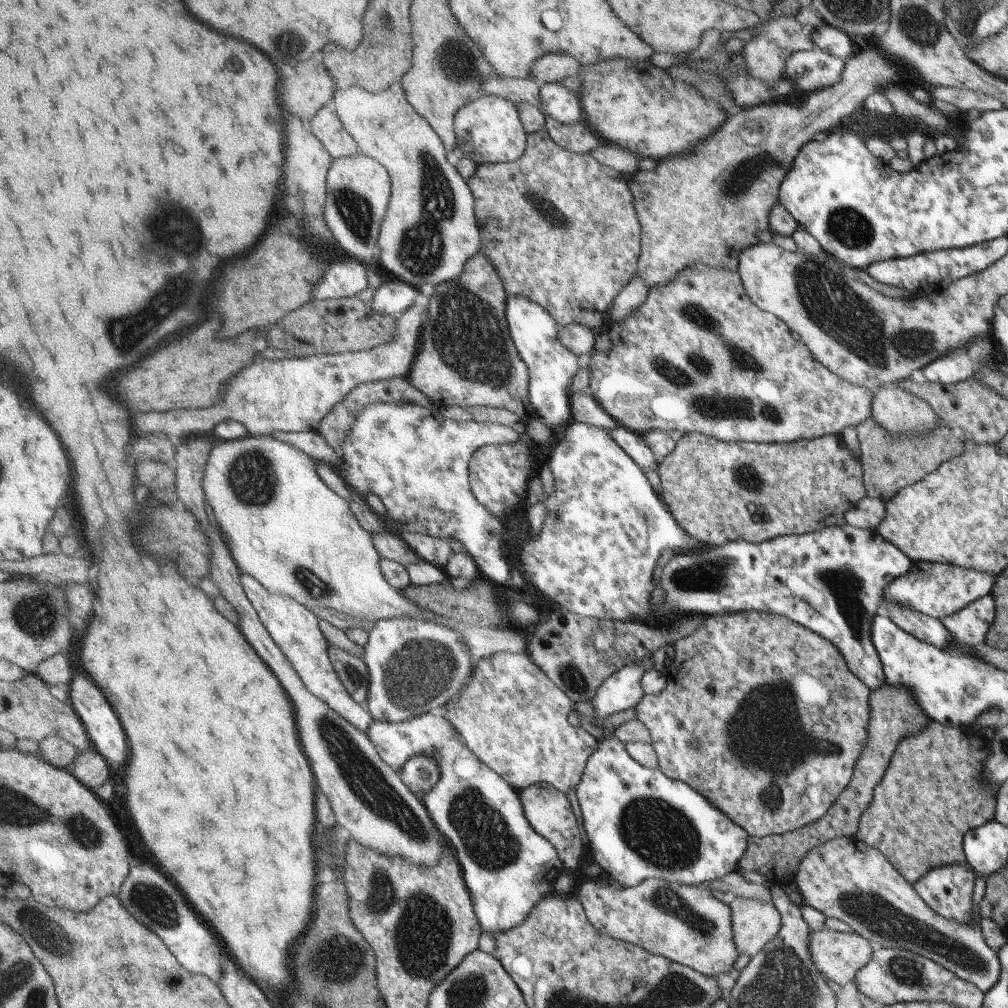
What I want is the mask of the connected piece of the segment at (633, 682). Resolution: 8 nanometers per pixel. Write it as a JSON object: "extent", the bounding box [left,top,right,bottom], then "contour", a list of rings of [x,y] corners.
{"extent":[590,666,645,720],"contour":[[[626,666],[606,678],[593,700],[590,700],[594,708],[594,717],[597,720],[605,720],[613,714],[635,708],[644,698],[644,690],[641,688],[642,676],[645,670],[638,666]]]}

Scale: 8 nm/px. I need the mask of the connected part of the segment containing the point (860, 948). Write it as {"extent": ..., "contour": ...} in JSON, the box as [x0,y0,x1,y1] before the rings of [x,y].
{"extent":[810,929,875,986],"contour":[[[833,929],[810,932],[810,956],[828,980],[844,986],[856,980],[857,973],[870,963],[875,947],[855,932],[835,932]]]}

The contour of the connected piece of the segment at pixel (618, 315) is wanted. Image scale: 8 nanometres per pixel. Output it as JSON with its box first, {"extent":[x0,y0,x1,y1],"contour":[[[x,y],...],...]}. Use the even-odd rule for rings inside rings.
{"extent":[610,274,648,322],"contour":[[[636,274],[632,282],[627,287],[622,288],[621,292],[618,292],[614,306],[610,308],[610,320],[612,322],[620,322],[620,320],[624,322],[640,304],[644,304],[648,294],[648,286]]]}

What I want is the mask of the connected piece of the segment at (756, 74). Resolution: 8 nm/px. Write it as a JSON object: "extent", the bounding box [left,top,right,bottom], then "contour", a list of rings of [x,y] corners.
{"extent":[740,15,815,82],"contour":[[[783,15],[764,22],[760,22],[754,26],[754,34],[758,36],[744,41],[744,46],[740,52],[740,56],[744,58],[744,68],[746,74],[764,82],[777,82],[784,74],[786,68],[786,60],[790,58],[790,54],[798,52],[798,50],[811,50],[815,47],[812,42],[812,32],[815,28],[811,25],[806,26],[800,24],[796,20],[796,15]]]}

